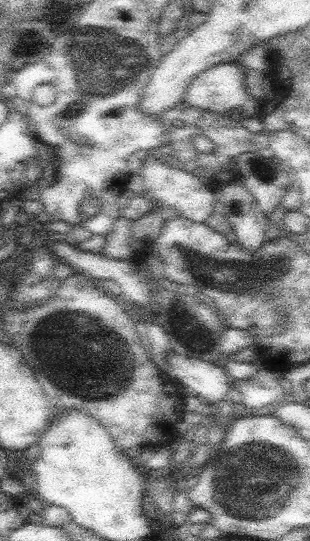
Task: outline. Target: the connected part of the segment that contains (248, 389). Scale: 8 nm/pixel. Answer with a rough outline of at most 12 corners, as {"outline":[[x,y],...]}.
{"outline":[[276,369],[235,379],[247,411],[280,401],[285,393]]}

